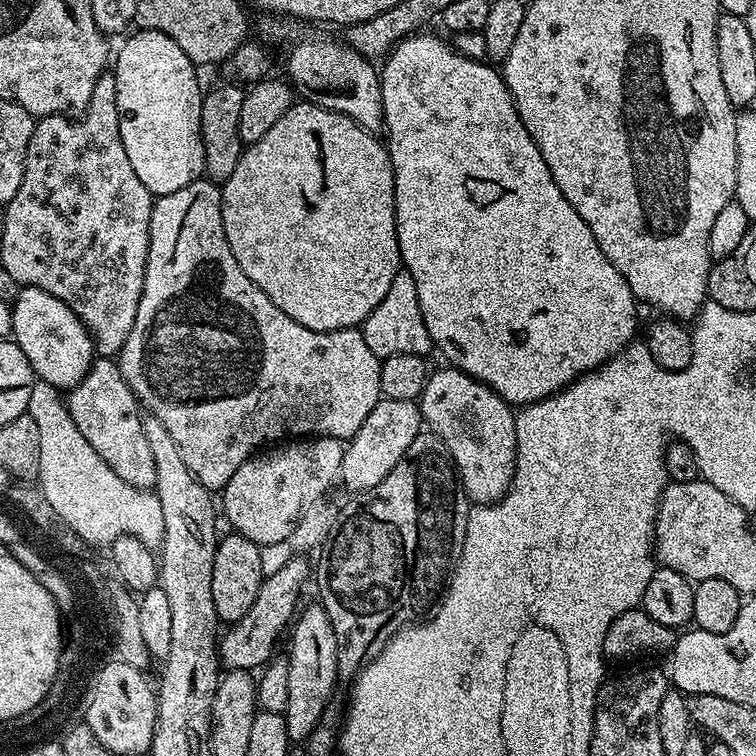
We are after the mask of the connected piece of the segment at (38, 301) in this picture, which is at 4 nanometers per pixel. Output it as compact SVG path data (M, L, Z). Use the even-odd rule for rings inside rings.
M21 287L11 310L11 339L26 354L32 371L43 383L57 390L71 390L86 378L94 359L92 336L66 302L46 294L46 290Z

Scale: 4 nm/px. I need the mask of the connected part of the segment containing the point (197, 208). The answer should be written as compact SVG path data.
M201 178L190 182L190 186L182 186L182 190L174 190L174 194L155 197L150 214L150 246L146 258L146 274L142 298L138 302L138 314L134 318L134 330L130 330L130 338L126 338L126 346L118 357L122 378L130 386L130 390L139 400L141 409L147 415L158 418L166 430L170 430L170 438L178 446L182 454L182 462L186 462L192 476L209 490L222 490L234 478L238 466L242 466L257 450L289 438L315 438L332 436L335 440L347 441L366 422L370 410L381 400L380 395L380 362L381 357L366 346L366 338L359 327L339 328L333 332L319 332L302 326L302 322L294 322L290 314L282 314L250 278L238 266L238 258L234 258L234 250L230 250L230 242L226 242L226 230L222 226L222 206L220 205L221 189L213 181Z

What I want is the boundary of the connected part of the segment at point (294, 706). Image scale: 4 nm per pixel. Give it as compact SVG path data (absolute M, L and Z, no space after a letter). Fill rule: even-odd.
M313 602L308 609L301 611L295 619L292 632L292 645L288 648L286 659L290 670L290 702L286 702L283 718L288 727L288 739L292 742L307 740L310 733L325 717L324 707L332 687L338 684L338 650L336 635L332 629L330 618L323 604Z

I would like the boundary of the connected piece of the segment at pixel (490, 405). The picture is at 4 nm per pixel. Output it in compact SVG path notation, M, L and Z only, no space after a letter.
M443 367L437 372L435 369L429 375L426 386L420 395L418 403L423 423L426 425L427 431L433 432L444 443L448 453L452 455L452 462L463 495L476 506L494 504L497 500L503 500L514 478L514 470L516 469L516 412L513 405L505 402L493 388L486 386L481 380L476 380L470 374L457 368Z

